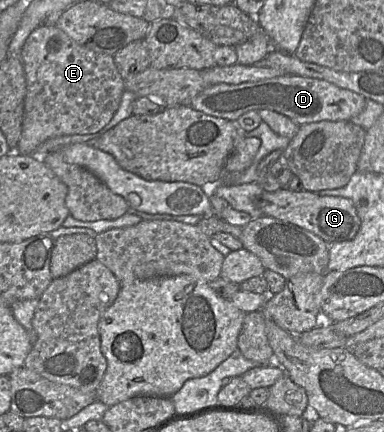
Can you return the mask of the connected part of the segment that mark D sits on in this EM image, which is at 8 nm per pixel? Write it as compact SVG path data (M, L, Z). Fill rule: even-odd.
M282 75L240 84L215 84L208 86L189 104L207 115L236 121L248 111L273 110L290 118L298 125L319 121L350 121L362 112L366 98L351 90L340 88L325 80Z

